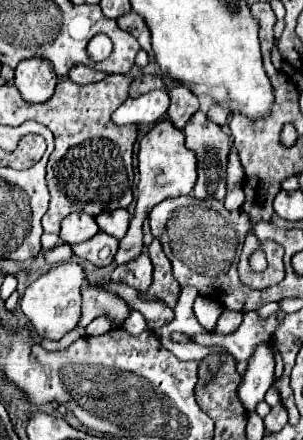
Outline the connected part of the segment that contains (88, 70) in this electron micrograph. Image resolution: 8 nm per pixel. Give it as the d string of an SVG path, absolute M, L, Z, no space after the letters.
M74 65L68 71L68 77L74 83L92 83L92 81L100 81L102 77L106 77L106 73L98 71L98 69L92 69L92 67L86 67L86 65Z

